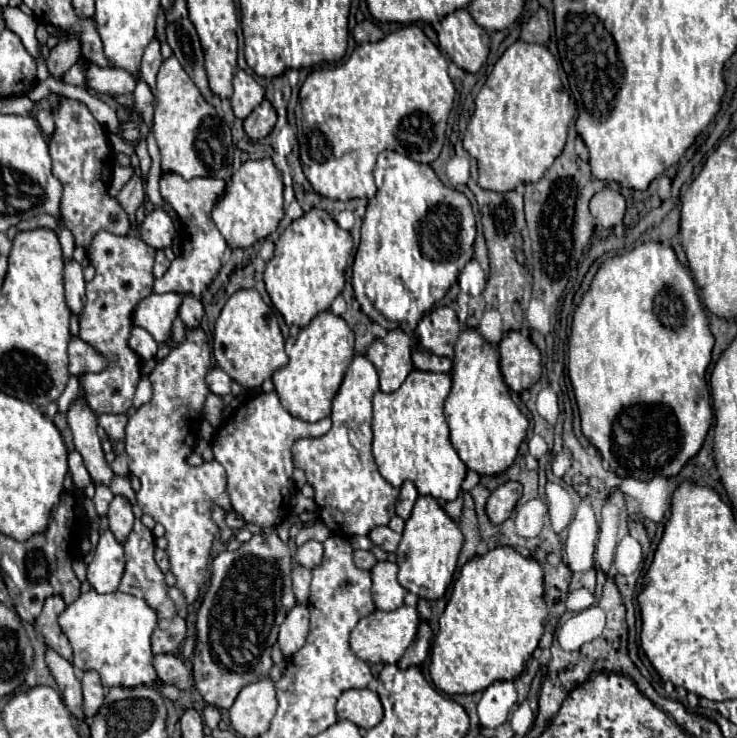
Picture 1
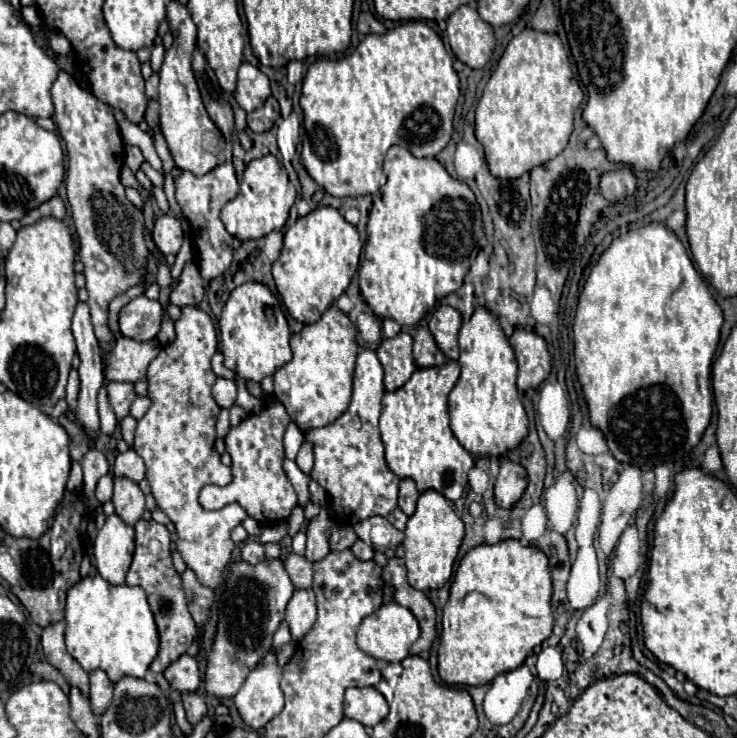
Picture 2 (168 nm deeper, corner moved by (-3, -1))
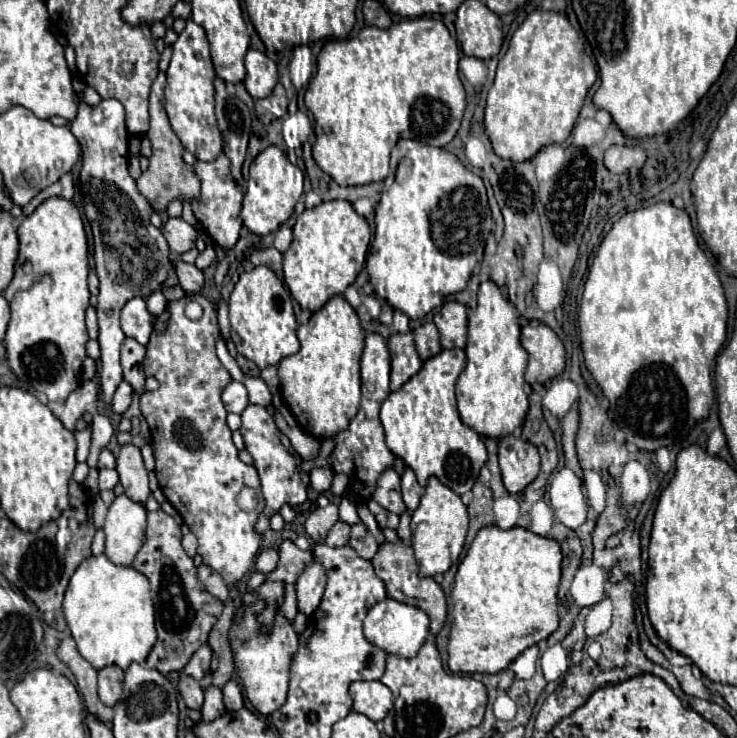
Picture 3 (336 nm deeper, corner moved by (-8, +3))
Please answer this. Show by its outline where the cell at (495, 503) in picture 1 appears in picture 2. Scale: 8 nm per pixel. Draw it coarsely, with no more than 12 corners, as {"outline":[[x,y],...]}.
{"outline":[[500,462],[494,484],[496,506],[510,510],[528,476],[520,464]]}

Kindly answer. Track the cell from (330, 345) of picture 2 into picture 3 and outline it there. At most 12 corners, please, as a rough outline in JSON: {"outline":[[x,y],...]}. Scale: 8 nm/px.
{"outline":[[343,296],[299,326],[281,396],[317,440],[361,402],[365,330]]}

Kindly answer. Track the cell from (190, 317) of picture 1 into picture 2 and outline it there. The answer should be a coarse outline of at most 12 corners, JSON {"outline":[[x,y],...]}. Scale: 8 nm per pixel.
{"outline":[[190,260],[170,294],[170,304],[198,306],[204,282]]}

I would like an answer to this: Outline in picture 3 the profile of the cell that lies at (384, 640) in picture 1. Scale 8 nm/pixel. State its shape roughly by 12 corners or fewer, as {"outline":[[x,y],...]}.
{"outline":[[385,598],[369,608],[363,632],[387,654],[413,658],[429,616]]}

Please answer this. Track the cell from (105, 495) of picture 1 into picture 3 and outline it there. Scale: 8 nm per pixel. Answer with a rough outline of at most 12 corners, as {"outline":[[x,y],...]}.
{"outline":[[99,470],[99,490],[113,490],[117,470]]}

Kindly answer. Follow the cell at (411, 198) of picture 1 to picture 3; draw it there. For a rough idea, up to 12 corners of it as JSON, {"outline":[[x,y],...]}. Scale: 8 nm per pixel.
{"outline":[[399,140],[367,272],[415,320],[465,290],[483,180]]}

